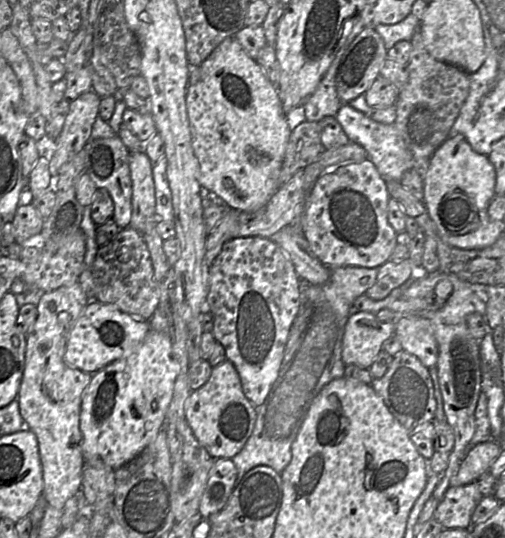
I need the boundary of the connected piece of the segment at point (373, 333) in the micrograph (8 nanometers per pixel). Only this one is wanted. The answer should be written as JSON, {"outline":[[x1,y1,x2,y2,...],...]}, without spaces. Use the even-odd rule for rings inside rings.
{"outline":[[371,312,351,314,344,330,342,360,344,364,369,369,383,350,384,342,395,334,396,322,382,322]]}

